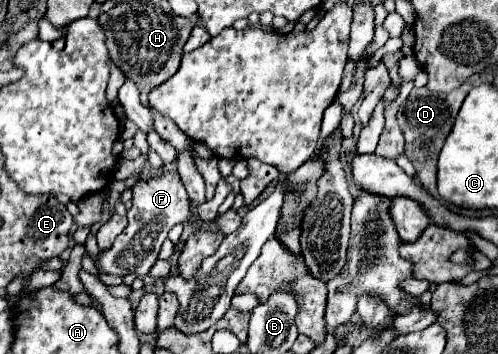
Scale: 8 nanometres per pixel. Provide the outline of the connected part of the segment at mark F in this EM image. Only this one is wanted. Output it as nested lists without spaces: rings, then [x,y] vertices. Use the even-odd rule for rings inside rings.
[[[161,172],[157,176],[149,176],[145,180],[139,180],[133,186],[133,206],[127,212],[129,214],[129,224],[125,228],[123,234],[117,236],[115,244],[105,250],[99,252],[99,262],[103,266],[103,270],[107,274],[113,276],[127,276],[127,274],[137,274],[139,278],[147,276],[151,266],[157,260],[157,254],[161,250],[163,240],[167,238],[169,230],[175,224],[181,222],[203,222],[203,224],[213,224],[217,218],[217,208],[219,204],[225,200],[225,196],[231,192],[231,184],[227,184],[227,180],[219,180],[217,184],[217,192],[213,196],[213,200],[201,204],[201,206],[191,206],[187,202],[187,192],[183,188],[183,182],[179,178],[177,172]]]

